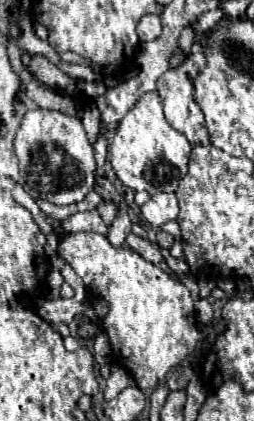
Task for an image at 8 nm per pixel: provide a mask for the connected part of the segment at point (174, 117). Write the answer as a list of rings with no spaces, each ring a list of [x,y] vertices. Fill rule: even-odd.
[[[196,37],[190,55],[186,57],[186,61],[184,61],[180,67],[176,67],[176,69],[172,69],[172,71],[166,71],[166,73],[158,79],[158,93],[160,93],[160,97],[162,97],[162,101],[164,101],[164,115],[166,115],[168,123],[170,123],[174,129],[178,129],[180,133],[184,133],[190,143],[208,145],[208,143],[210,143],[210,135],[208,135],[206,129],[204,129],[202,109],[198,109],[198,105],[196,105],[196,101],[194,101],[194,95],[192,95],[192,93],[194,93],[192,79],[194,79],[194,77],[204,69],[204,65],[206,65],[206,49],[204,49],[204,45],[202,45],[202,39],[204,39],[204,37]]]

